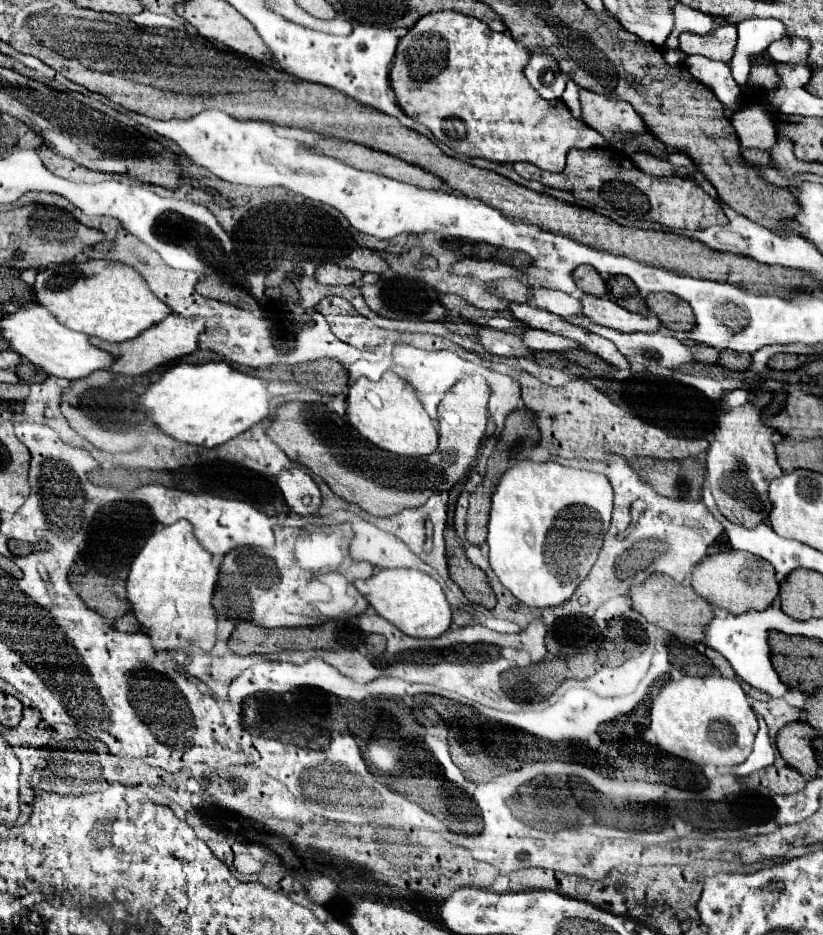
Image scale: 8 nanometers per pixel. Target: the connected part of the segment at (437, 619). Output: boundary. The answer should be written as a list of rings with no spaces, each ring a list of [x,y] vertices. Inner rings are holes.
[[[381,569],[365,581],[353,581],[369,605],[409,637],[439,637],[451,625],[451,607],[441,585],[415,569]]]

